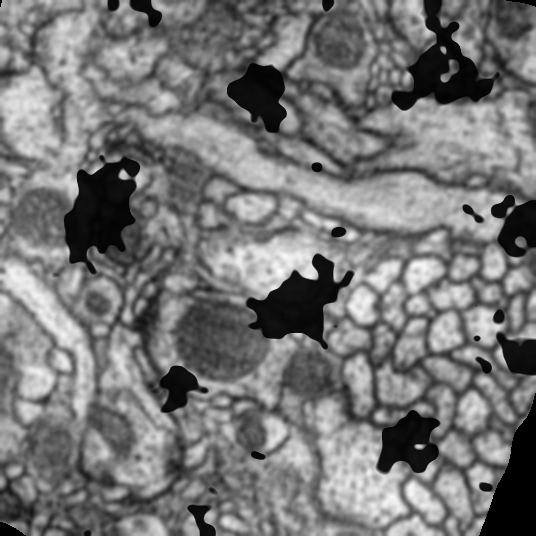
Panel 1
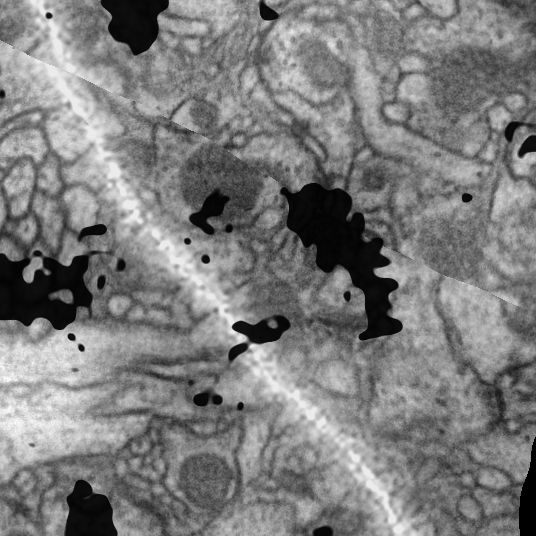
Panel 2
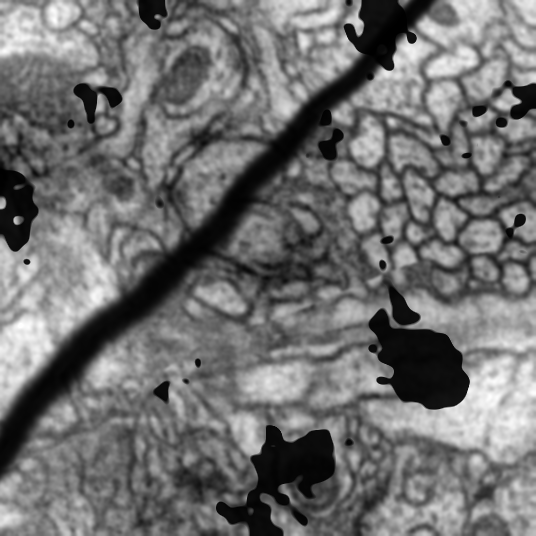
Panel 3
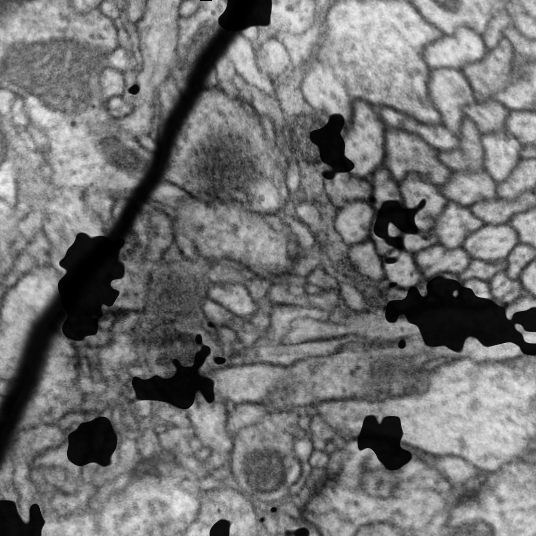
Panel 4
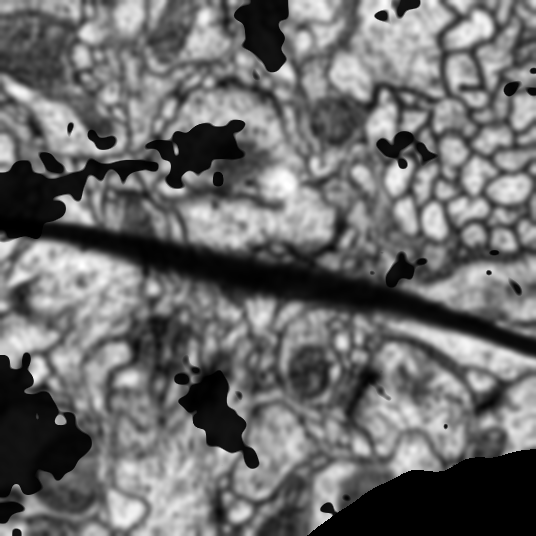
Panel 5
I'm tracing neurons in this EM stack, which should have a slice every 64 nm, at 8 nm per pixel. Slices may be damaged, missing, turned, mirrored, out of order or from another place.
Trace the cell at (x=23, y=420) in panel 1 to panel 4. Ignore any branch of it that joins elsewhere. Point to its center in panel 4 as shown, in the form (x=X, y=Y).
(x=120, y=59)

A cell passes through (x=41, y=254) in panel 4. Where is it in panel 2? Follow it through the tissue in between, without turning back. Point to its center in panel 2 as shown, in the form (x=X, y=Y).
(x=487, y=278)

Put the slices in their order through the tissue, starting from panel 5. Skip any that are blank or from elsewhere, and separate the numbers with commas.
5, 4, 3, 2, 1

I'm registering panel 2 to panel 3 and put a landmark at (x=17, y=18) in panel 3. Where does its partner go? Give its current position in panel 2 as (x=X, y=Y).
(x=482, y=7)

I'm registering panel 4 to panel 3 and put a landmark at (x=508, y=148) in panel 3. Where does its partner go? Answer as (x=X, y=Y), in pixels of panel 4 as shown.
(x=524, y=152)

